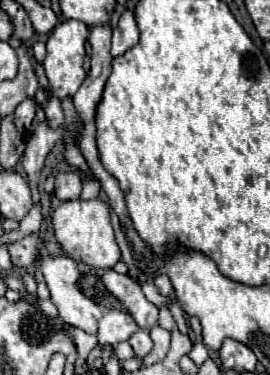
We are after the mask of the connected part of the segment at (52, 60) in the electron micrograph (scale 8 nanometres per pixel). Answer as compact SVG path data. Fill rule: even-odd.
M66 20L66 22L62 22L54 28L54 32L50 34L50 38L46 42L48 54L46 54L46 60L44 60L44 70L46 70L52 94L58 96L58 98L74 96L76 90L82 86L82 82L86 78L86 70L84 70L86 36L88 36L88 26L84 22Z

